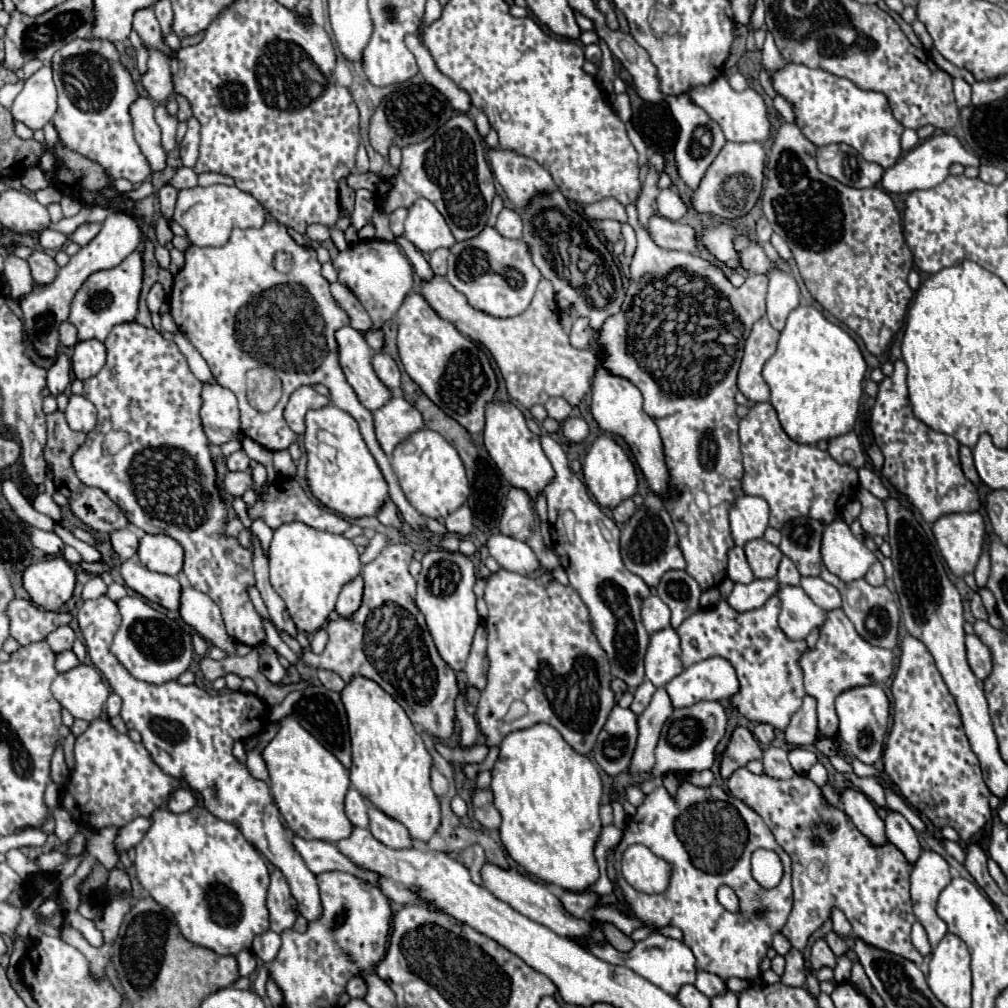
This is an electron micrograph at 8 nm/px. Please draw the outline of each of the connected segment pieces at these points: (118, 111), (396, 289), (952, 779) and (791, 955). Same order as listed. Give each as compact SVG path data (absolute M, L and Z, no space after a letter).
M74 40L52 58L54 82L58 88L58 112L54 126L66 148L98 162L114 180L126 178L140 184L150 178L150 166L134 140L130 106L138 100L136 84L120 62L116 46L108 40Z
M376 238L360 240L354 246L350 246L346 252L340 252L332 264L334 270L338 272L338 282L344 284L368 312L372 320L370 330L380 330L384 322L392 320L402 300L408 296L408 292L414 286L412 264L394 242L384 242Z
M906 636L900 646L902 654L892 682L894 726L882 758L884 772L902 796L936 828L952 826L962 840L970 840L990 820L990 790L980 778L980 764L970 750L960 712L934 658L916 638Z
M790 950L786 956L786 968L782 974L782 984L786 986L804 986L806 970L804 970L804 958L798 950Z

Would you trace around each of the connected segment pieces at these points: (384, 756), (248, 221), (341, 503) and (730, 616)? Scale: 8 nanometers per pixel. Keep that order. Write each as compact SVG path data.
M354 678L342 690L352 738L352 786L386 816L404 824L414 840L428 842L440 826L440 802L430 788L432 758L406 712L376 682Z
M206 186L188 188L178 192L178 202L174 210L174 220L186 230L186 238L194 246L224 246L234 228L262 228L266 222L264 208L246 192L236 186Z
M324 406L306 414L304 448L308 456L306 480L314 498L344 518L376 516L378 510L390 500L386 480L364 444L358 424L350 414L336 406Z
M770 596L768 602L750 612L736 612L724 600L712 608L698 610L680 624L678 634L682 640L682 664L692 666L710 656L722 656L732 662L740 680L740 692L732 698L740 714L752 722L766 722L784 730L792 714L802 706L804 688L798 658L808 648L806 640L790 640L778 626L780 602Z

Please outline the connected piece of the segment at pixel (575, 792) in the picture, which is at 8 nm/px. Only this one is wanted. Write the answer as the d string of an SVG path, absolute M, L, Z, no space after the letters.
M534 724L532 728L510 732L500 744L500 756L492 768L490 788L494 792L494 806L502 814L500 840L516 864L520 864L530 876L570 892L584 892L596 884L600 872L594 848L602 832L598 816L602 780L594 764L586 756L574 752L558 730L546 724Z

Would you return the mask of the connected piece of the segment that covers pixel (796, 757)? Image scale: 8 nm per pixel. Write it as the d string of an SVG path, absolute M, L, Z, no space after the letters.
M794 748L788 752L788 758L790 758L794 772L800 776L804 776L810 770L810 766L814 766L818 762L818 756L808 748Z

